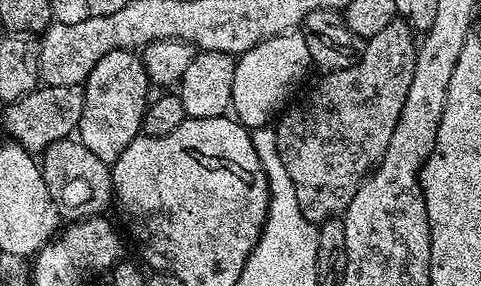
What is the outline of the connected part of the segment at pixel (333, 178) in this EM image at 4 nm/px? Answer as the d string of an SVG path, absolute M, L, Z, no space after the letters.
M403 19L392 20L382 34L374 34L366 41L362 58L358 58L354 66L321 75L308 97L301 104L293 103L275 121L278 158L282 158L282 166L286 166L290 182L294 182L299 215L312 223L309 225L319 226L332 217L343 217L357 186L379 164L386 154L386 146L390 146L390 134L394 134L394 126L398 126L404 105L400 100L400 28L403 24Z

